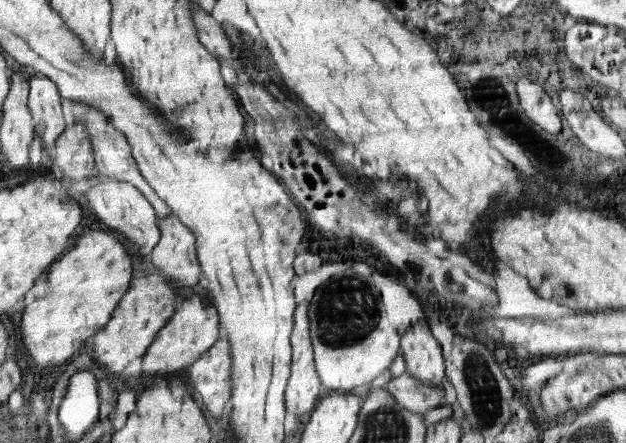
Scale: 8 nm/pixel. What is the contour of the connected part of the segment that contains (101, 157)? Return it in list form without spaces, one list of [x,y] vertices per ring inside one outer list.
[[[73,102],[73,115],[75,121],[81,122],[88,127],[92,135],[93,148],[96,153],[96,169],[99,175],[105,174],[110,178],[115,178],[121,181],[132,182],[147,196],[147,199],[153,204],[159,218],[164,218],[172,213],[172,209],[167,205],[164,199],[160,198],[160,194],[156,189],[146,180],[144,174],[139,171],[140,166],[135,163],[135,156],[132,152],[132,146],[129,144],[128,137],[109,119],[106,113],[100,109],[93,108],[83,102]]]

